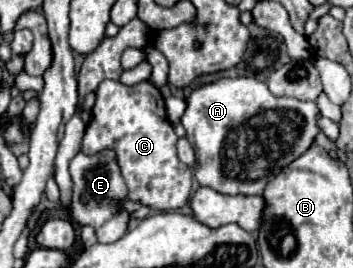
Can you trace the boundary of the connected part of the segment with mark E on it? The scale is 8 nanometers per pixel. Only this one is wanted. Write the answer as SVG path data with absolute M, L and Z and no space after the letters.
M102 150L98 154L78 152L70 162L70 174L74 182L72 200L68 206L72 220L82 222L82 226L92 226L96 230L98 242L116 242L122 238L128 232L132 214L120 208L126 202L126 182L122 178L114 150Z

